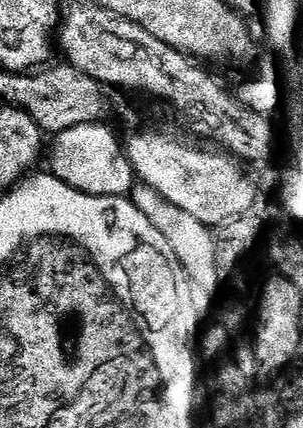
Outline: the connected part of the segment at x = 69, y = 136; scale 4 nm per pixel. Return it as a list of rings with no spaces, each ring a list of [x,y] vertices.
[[[85,123],[75,125],[54,136],[51,147],[50,172],[57,179],[85,191],[89,195],[130,194],[135,187],[136,171],[130,163],[124,144],[107,128],[106,124]]]

